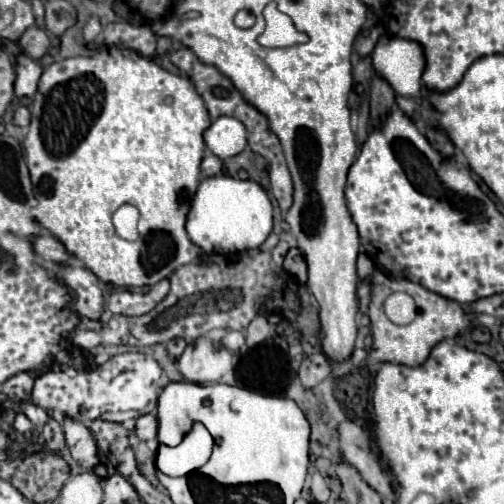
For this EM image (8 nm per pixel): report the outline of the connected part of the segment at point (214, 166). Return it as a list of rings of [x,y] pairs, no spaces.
[[[206,154],[202,158],[202,178],[210,178],[210,176],[218,176],[222,172],[222,162],[218,156],[214,154]]]

